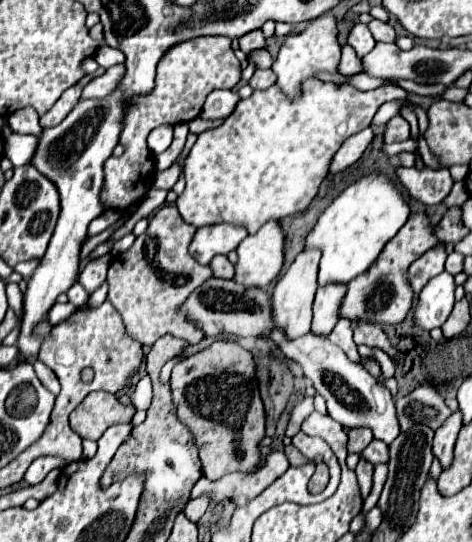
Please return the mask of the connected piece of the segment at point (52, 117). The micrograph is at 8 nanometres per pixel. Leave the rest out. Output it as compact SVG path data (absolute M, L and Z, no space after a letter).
M99 67L95 73L85 75L77 85L69 87L69 89L59 97L59 101L53 105L53 109L47 111L47 113L41 117L41 127L55 127L55 125L59 125L59 123L67 117L67 113L79 103L83 87L85 87L91 79L95 79L95 77L99 77L99 75L103 75L103 73L105 73L105 69Z

